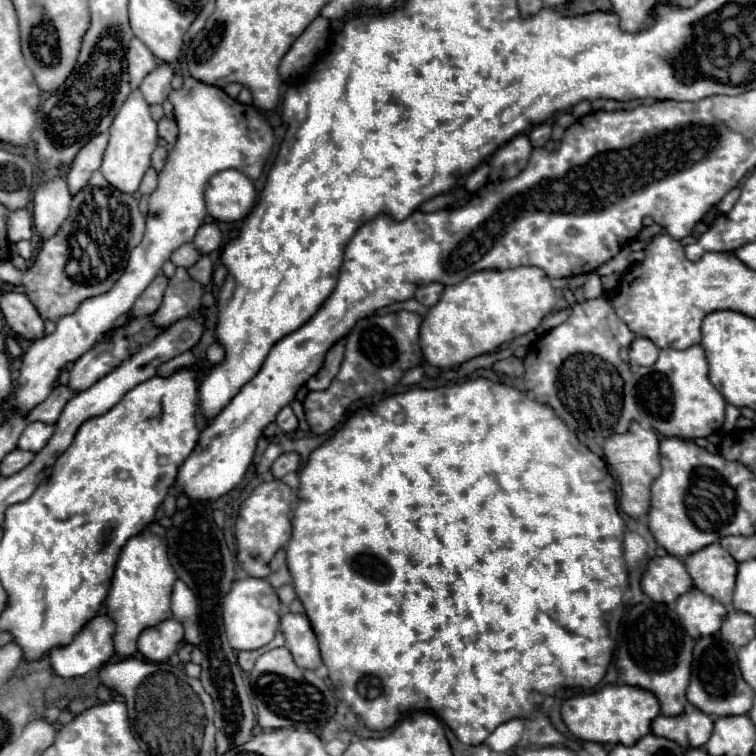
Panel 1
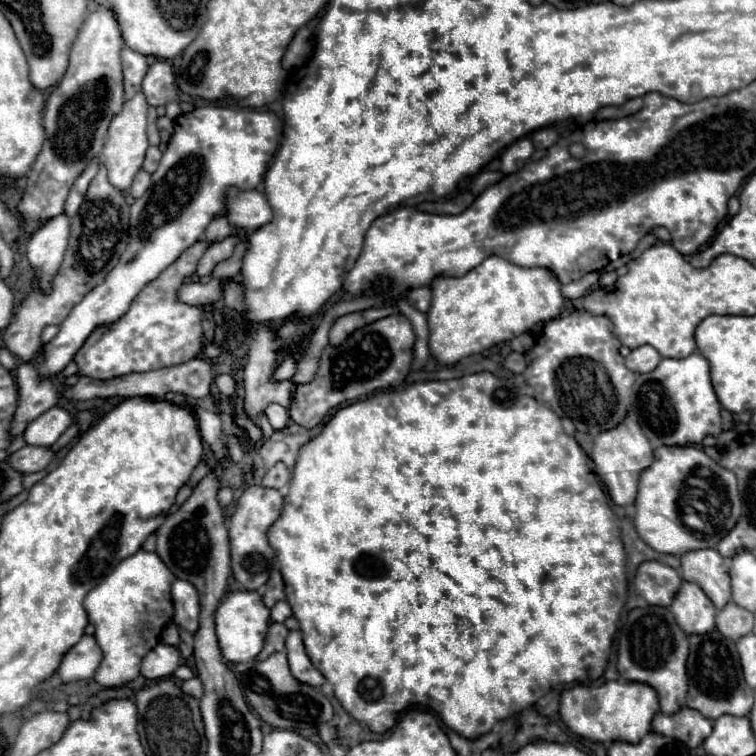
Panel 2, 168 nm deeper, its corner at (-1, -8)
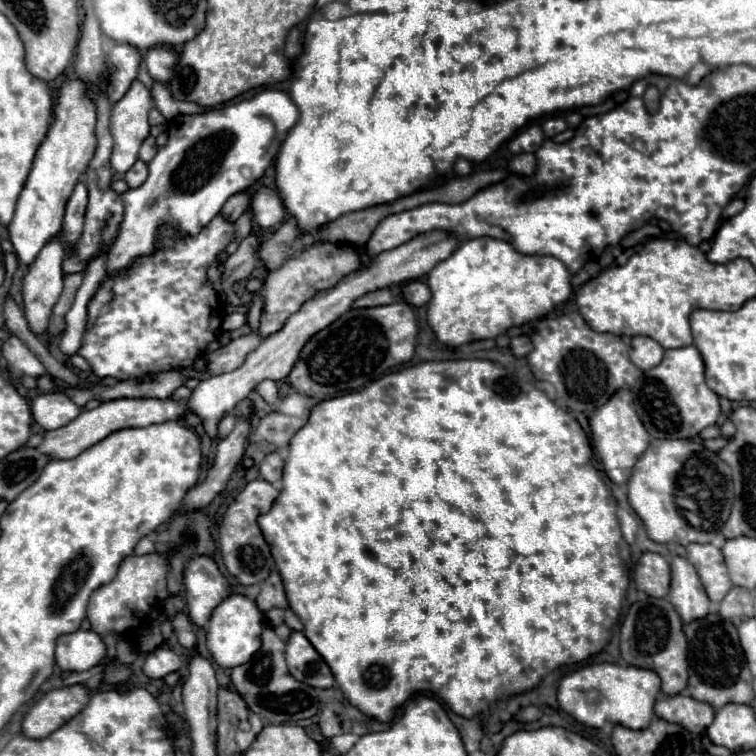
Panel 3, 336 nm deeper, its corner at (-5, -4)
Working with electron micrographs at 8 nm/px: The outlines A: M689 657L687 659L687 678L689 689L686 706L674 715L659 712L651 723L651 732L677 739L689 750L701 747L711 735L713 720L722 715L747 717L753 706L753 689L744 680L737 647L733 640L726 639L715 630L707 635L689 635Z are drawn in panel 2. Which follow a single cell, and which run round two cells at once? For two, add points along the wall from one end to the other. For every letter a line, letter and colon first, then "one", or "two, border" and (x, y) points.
A: two, border (686, 706), (697, 710), (712, 720)

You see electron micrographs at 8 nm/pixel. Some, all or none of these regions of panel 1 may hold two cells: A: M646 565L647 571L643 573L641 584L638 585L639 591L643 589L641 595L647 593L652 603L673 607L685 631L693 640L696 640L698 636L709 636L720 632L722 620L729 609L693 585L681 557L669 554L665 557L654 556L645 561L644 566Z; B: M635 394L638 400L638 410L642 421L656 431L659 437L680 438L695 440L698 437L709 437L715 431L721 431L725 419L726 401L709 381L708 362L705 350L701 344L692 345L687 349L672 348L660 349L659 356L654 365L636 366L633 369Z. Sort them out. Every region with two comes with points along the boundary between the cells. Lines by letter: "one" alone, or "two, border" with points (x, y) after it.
A: two, border (693, 587), (683, 592), (676, 599), (673, 606)
B: one

